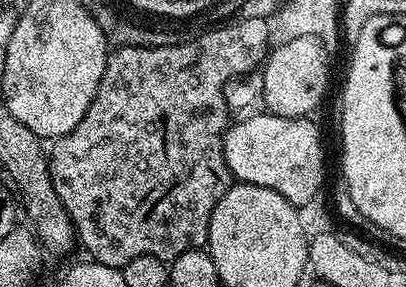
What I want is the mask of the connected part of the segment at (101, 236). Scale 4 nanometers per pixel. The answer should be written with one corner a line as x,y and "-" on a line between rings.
246,18
237,19
237,24
224,24
221,28
212,28
209,32
204,32
201,36
193,38
185,38
181,44
171,44
170,46
126,46
125,48
117,48
109,55
108,61
106,62
106,70
102,74
102,82
98,86
98,90
94,94
94,98
90,102
90,106
86,110
86,114
82,118
82,122
78,122
78,126
74,126
74,130
70,130
65,136
59,137
55,141
56,144
53,148
50,148
50,155
48,156
48,173
52,179
52,185
54,190
58,194
58,198
62,202
62,206
66,210
66,214
70,214
72,219
72,225
76,228
76,235
79,243
84,244
84,248
89,252
91,259
97,264
105,264
111,268
123,269
126,262
130,262
130,258
138,258
138,254
150,254
154,258
165,262
171,262
176,260
182,254
186,254
191,248
203,249
208,242
208,223
210,222
210,214
214,210
214,206
222,198
222,194
226,194
226,190
232,187
234,183
234,177
230,169
228,169
228,163
224,157
224,134
230,124
230,111
224,104
224,87
228,82
235,79
236,77
246,77
249,73
255,73
257,69
263,65
269,51
270,43
268,44
268,25
269,21
262,18

